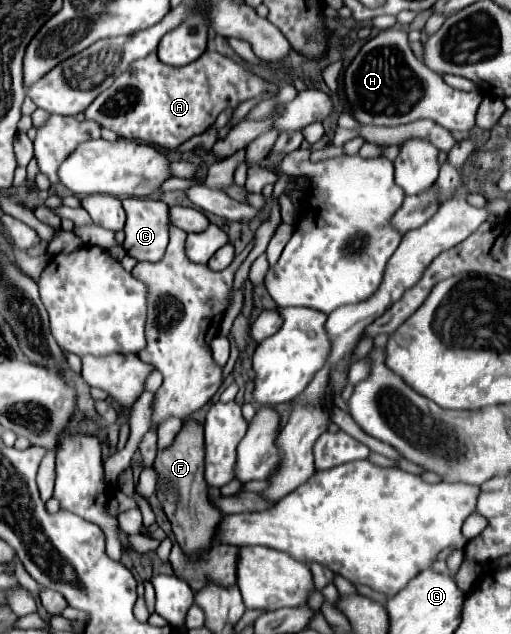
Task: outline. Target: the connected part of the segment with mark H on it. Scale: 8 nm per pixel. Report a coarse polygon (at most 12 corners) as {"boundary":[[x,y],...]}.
{"boundary":[[407,32],[371,38],[343,76],[359,124],[469,132],[483,100],[445,84]]}

